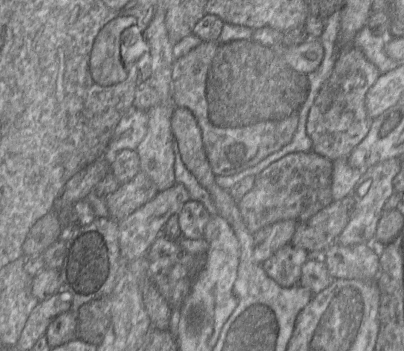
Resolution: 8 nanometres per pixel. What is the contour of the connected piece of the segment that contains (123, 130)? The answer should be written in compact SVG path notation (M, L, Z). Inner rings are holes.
M132 106L116 125L108 143L106 154L112 156L123 149L136 151L147 130L147 112Z

